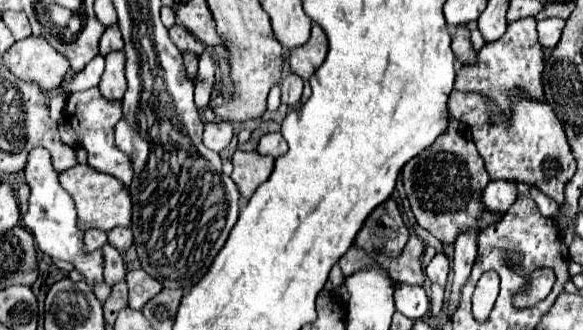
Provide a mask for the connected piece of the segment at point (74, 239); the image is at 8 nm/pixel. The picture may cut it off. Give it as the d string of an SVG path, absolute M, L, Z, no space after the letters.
M39 147L29 153L29 161L25 167L25 179L31 187L31 197L29 197L29 209L23 213L21 219L23 219L25 229L33 233L37 247L53 259L63 259L63 261L73 263L75 269L79 269L85 275L85 281L89 285L101 283L103 281L103 255L101 251L93 251L89 255L83 253L83 233L77 229L75 203L69 197L69 193L65 193L65 189L59 185L57 173L51 167L49 153L45 149Z

